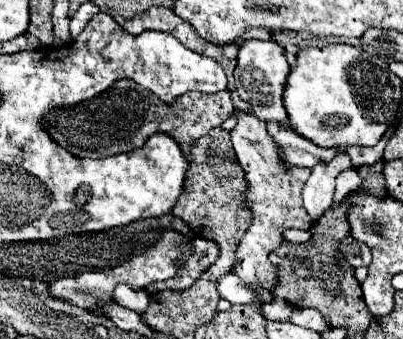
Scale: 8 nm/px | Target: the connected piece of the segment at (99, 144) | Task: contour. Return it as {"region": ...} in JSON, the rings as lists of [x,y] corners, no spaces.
{"region":[[[120,79],[114,83],[114,89],[108,89],[90,101],[56,109],[56,113],[50,113],[44,119],[44,127],[58,145],[66,147],[76,157],[102,159],[126,153],[142,147],[152,133],[168,133],[178,141],[184,155],[190,159],[190,145],[208,135],[210,129],[222,125],[222,121],[226,121],[232,113],[234,103],[228,91],[218,91],[212,95],[190,91],[180,95],[174,103],[164,103],[134,81]]]}

